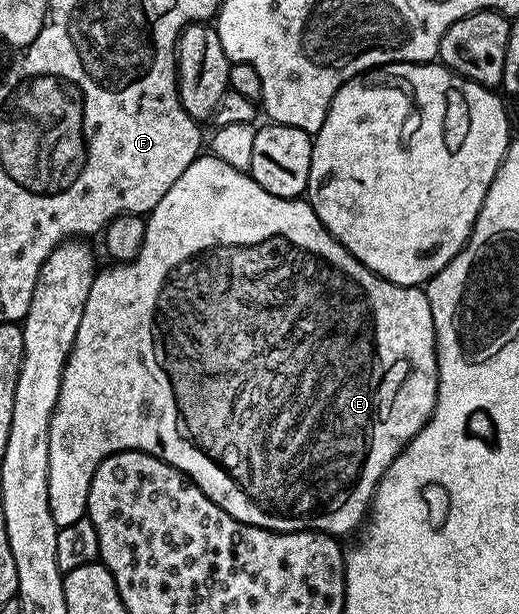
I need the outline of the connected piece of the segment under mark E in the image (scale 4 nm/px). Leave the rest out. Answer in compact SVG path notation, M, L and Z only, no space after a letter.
M213 153L199 154L198 158L180 173L176 185L160 197L160 205L156 205L149 211L146 219L146 232L144 233L144 245L140 253L131 263L114 263L95 274L92 281L92 289L88 293L88 305L84 317L80 321L80 329L76 333L76 341L72 345L72 353L66 362L64 377L60 385L60 397L56 401L56 409L52 413L52 425L50 426L50 452L48 453L48 497L52 505L52 517L59 527L72 525L72 521L80 521L86 515L88 505L88 489L92 485L94 471L110 455L121 451L143 451L145 455L155 455L164 460L176 470L182 472L191 483L195 483L202 492L220 509L224 509L236 521L247 523L253 527L263 527L269 531L322 531L326 535L343 537L349 531L357 532L363 526L367 518L370 503L374 500L374 490L378 488L378 482L384 477L388 465L401 455L406 446L420 433L420 429L430 419L434 412L434 406L438 400L438 350L434 340L434 322L428 305L428 297L425 290L418 287L401 287L390 283L378 275L372 274L344 245L340 245L337 239L331 235L328 228L322 224L320 217L316 217L314 210L310 208L305 198L281 199L272 193L268 193L257 181L245 171L238 171L232 165L220 161Z

